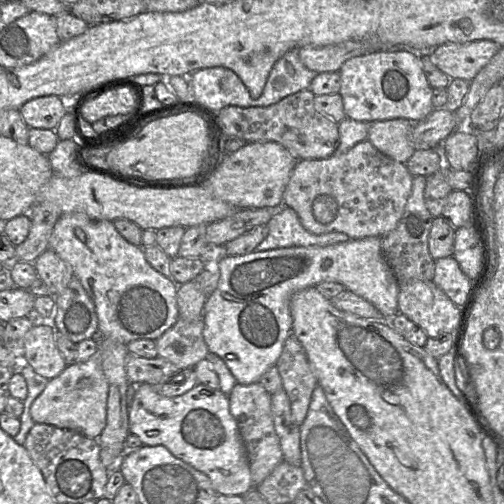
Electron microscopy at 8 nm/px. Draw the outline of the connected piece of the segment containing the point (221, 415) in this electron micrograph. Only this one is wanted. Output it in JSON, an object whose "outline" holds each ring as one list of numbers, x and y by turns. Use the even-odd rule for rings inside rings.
{"outline":[[147,383,135,386,135,396,129,408,129,431,145,446,165,446,175,457,205,474,218,495,243,496,253,487,246,447,236,420,229,410,228,395,219,389,197,384,191,390,176,397,158,394]]}

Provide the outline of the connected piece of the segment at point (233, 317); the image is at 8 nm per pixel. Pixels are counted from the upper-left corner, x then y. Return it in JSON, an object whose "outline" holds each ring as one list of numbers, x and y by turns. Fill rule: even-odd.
{"outline":[[381,237,350,239,326,247,290,247,254,251,245,255,227,255,217,263,220,273,215,291,206,299,203,309,203,338,210,353,219,356,227,365,237,383,258,383,262,375,276,365,284,343,292,333,291,297,308,287,322,282,338,282,370,302,386,319,398,313,399,284,381,250]]}

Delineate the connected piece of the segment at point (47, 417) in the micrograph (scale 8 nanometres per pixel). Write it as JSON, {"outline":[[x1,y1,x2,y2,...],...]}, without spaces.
{"outline":[[97,351,83,363,71,363,55,378,50,379,43,392,33,401,30,415,34,423,48,424,77,431,91,439,98,439,105,428,109,384]]}

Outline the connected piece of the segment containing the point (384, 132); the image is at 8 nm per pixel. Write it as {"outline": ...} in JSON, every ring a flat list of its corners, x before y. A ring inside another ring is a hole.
{"outline":[[403,118,369,123,367,140,385,156,406,163,416,150,412,144,414,123]]}

